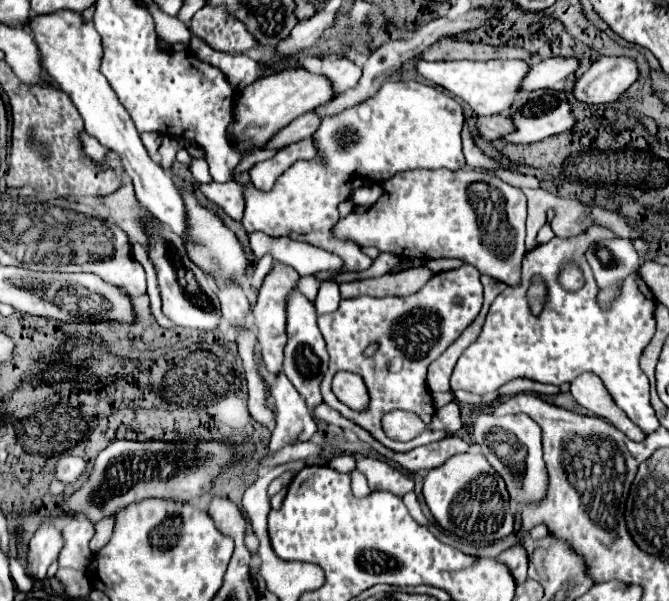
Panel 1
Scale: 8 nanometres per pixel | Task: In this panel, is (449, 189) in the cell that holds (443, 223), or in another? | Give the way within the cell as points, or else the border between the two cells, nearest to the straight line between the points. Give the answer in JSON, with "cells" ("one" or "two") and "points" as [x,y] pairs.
{"cells":"one","points":[[436,201]]}

